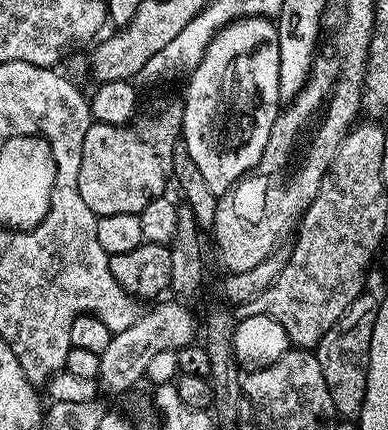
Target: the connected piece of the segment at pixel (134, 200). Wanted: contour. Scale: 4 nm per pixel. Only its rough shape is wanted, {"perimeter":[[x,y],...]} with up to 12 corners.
{"perimeter":[[183,100],[92,121],[77,188],[98,217],[168,193]]}

